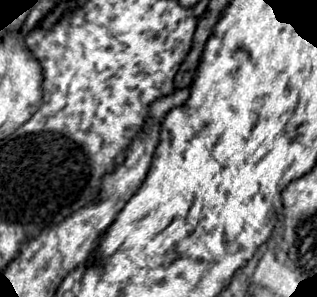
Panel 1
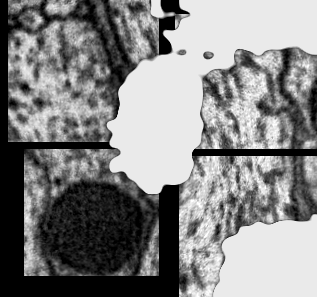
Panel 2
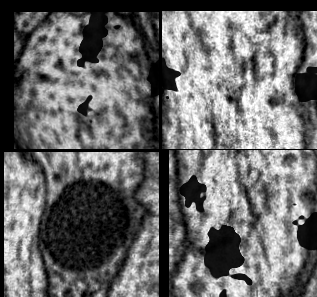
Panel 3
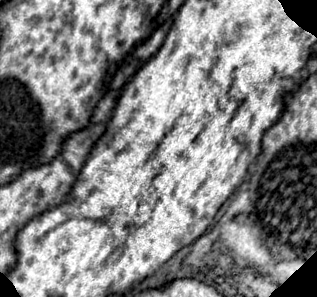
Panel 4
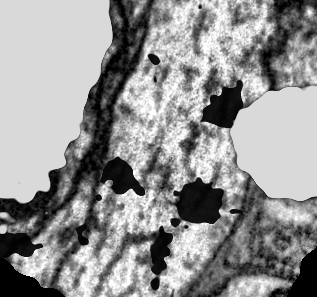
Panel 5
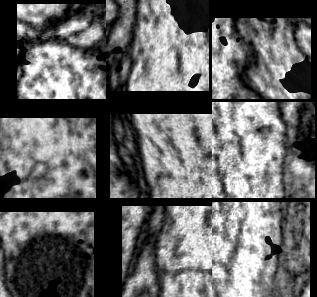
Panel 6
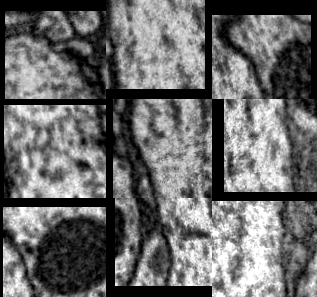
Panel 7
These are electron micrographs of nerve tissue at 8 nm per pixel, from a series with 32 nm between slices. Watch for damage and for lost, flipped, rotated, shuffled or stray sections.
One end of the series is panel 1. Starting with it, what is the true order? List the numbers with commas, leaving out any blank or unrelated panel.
1, 2, 3, 4, 5, 6, 7

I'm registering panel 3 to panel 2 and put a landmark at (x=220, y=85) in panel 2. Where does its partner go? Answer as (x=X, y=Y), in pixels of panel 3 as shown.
(x=237, y=76)

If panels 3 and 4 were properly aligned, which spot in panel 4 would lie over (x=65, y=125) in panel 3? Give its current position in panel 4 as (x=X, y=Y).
(x=53, y=19)

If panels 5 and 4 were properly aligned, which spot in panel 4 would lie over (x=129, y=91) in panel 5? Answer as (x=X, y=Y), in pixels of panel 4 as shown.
(x=144, y=80)

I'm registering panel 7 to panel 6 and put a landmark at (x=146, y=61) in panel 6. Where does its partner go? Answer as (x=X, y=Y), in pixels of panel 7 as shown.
(x=127, y=40)

